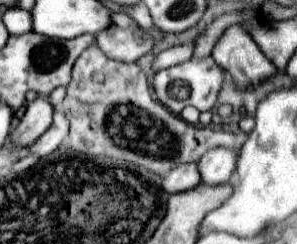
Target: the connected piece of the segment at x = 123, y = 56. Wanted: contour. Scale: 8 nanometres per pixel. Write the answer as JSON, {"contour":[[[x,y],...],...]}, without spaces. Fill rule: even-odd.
{"contour":[[[114,24],[96,34],[96,44],[108,58],[120,62],[136,62],[152,50],[150,36],[138,38],[136,28],[118,28]]]}

